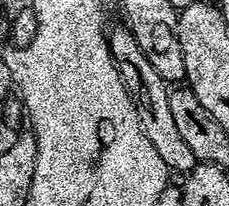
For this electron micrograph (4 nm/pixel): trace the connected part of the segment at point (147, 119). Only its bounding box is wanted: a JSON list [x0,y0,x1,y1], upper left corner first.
[108,24,197,176]

